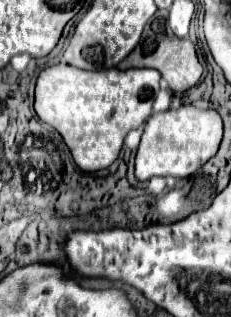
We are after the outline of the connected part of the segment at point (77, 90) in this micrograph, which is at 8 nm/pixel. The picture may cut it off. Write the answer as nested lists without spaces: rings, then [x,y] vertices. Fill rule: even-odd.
[[[56,64],[42,70],[36,80],[34,110],[40,120],[60,132],[76,166],[84,172],[96,172],[108,168],[118,158],[126,134],[150,118],[158,82],[160,72],[152,68],[86,72],[68,64]]]

